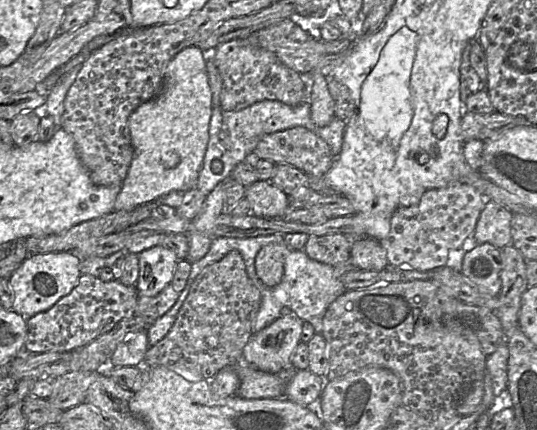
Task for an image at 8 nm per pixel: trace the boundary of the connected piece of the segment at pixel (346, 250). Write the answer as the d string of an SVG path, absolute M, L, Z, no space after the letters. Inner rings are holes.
M341 233L308 235L303 251L318 262L331 266L349 263L350 248L353 237Z

